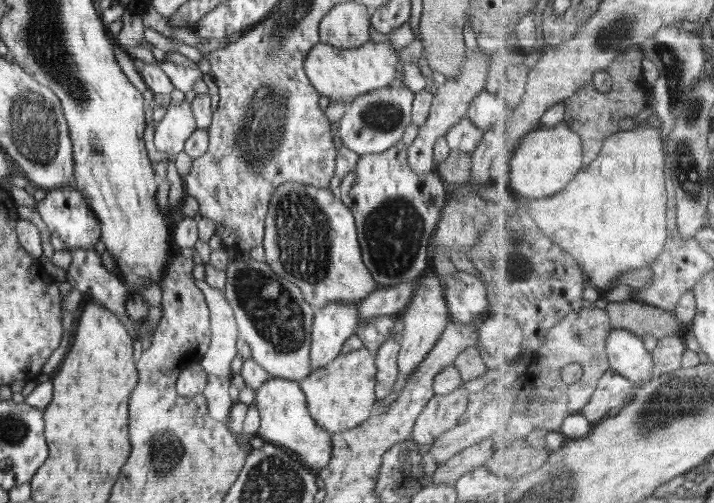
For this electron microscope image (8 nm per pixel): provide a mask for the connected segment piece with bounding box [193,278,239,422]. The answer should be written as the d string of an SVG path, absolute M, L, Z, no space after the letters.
M194 279L195 286L204 293L208 308L210 309L210 326L211 326L211 339L207 351L198 362L200 366L208 374L208 383L201 392L203 397L208 401L208 414L220 422L228 422L230 409L232 408L233 401L228 394L228 388L231 386L230 379L232 377L232 369L230 362L237 354L237 340L239 333L237 330L237 322L235 321L234 314L230 303L226 300L225 292L214 287L210 287L206 282L199 282Z

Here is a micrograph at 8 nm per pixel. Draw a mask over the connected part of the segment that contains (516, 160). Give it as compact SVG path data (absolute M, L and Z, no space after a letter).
M568 124L556 127L542 126L526 135L523 144L509 160L504 171L511 188L522 196L548 198L568 188L586 165L586 150L583 136Z

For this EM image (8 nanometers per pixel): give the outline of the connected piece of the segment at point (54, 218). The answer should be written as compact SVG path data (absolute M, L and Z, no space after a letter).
M64 185L64 187L48 190L46 196L37 203L37 209L50 232L62 238L68 248L95 248L98 240L101 240L100 221L84 195L74 185Z

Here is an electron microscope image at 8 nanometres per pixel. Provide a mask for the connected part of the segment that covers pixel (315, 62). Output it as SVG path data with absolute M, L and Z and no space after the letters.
M368 41L360 48L342 50L323 43L316 44L306 55L303 70L321 95L332 101L349 104L358 95L388 87L400 73L397 71L399 52L386 42Z

